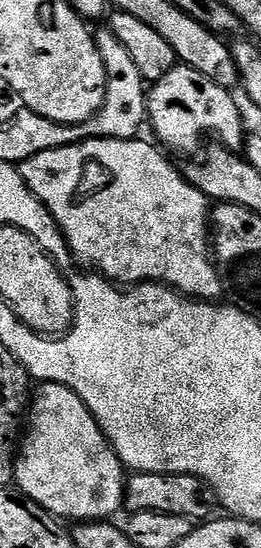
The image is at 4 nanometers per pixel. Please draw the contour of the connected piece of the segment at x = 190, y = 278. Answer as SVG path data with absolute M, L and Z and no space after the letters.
M90 138L88 142L75 142L72 146L53 148L49 152L37 152L37 156L29 156L29 160L18 163L19 175L25 180L25 184L45 204L45 208L53 216L59 226L59 232L63 235L66 249L70 250L76 263L80 267L90 268L98 272L104 278L116 284L142 284L144 282L157 282L172 290L179 291L184 296L190 296L196 300L219 300L225 294L225 283L221 277L221 271L213 261L213 238L209 233L209 199L207 195L199 191L178 170L158 145L150 146L144 140L126 138Z

